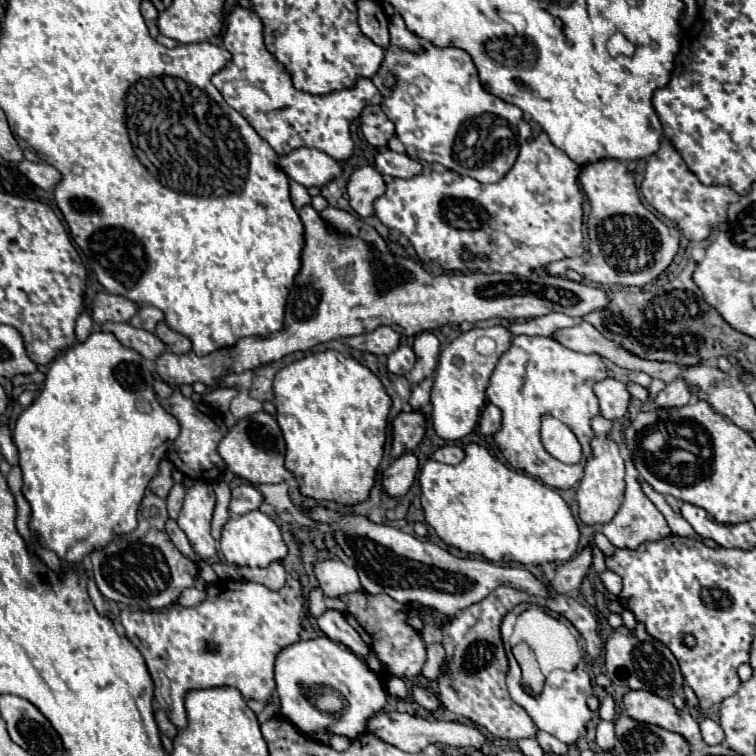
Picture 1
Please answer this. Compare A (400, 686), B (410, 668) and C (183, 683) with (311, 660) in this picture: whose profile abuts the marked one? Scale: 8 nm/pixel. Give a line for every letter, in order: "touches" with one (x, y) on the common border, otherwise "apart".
A: touches (382, 684)
B: touches (380, 662)
C: touches (274, 663)

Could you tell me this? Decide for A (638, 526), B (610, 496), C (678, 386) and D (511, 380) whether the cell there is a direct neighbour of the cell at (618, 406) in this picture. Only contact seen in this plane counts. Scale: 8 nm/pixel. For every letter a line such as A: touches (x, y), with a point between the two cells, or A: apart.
A: apart
B: apart
C: apart
D: touches (594, 393)

